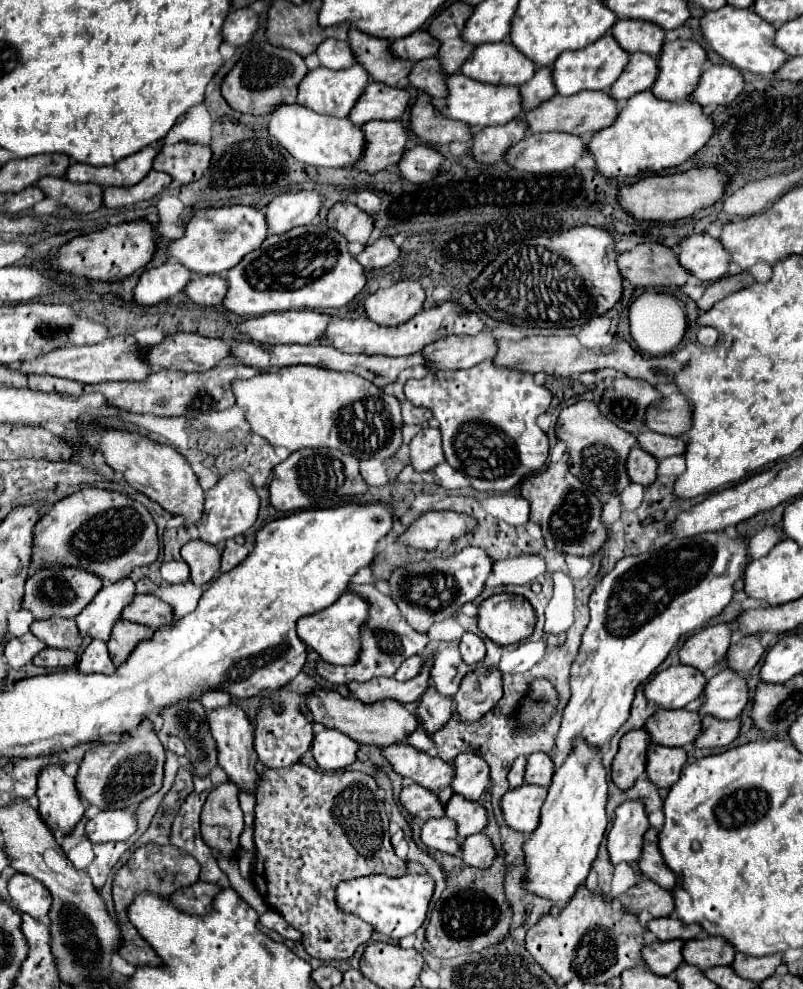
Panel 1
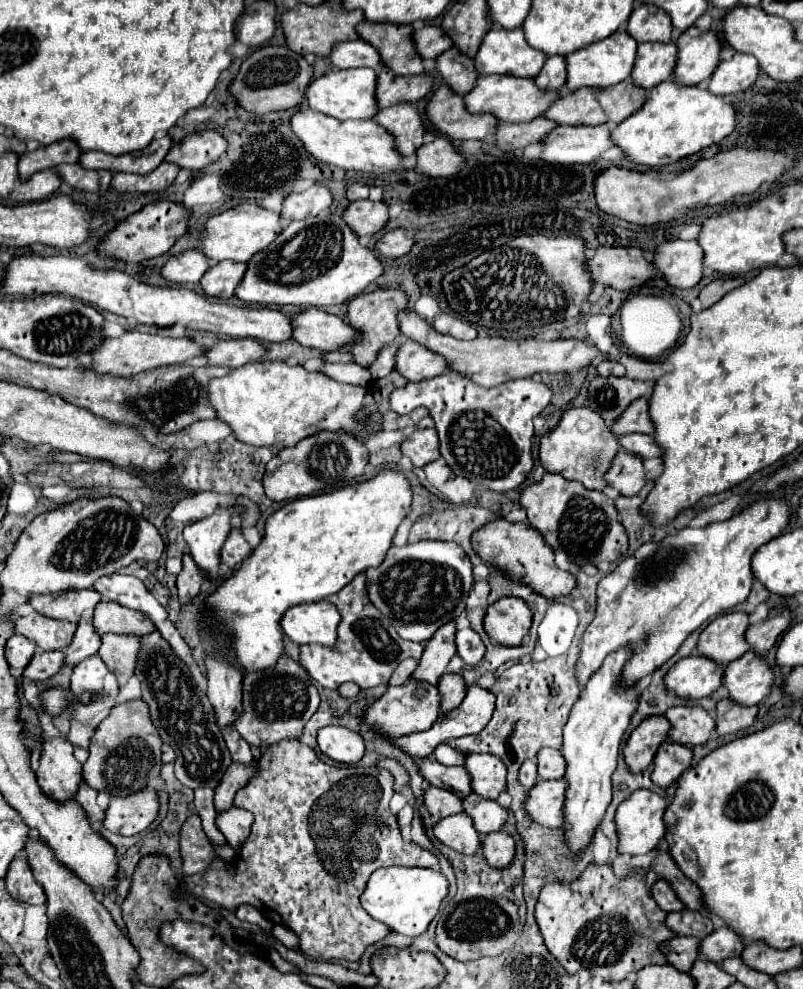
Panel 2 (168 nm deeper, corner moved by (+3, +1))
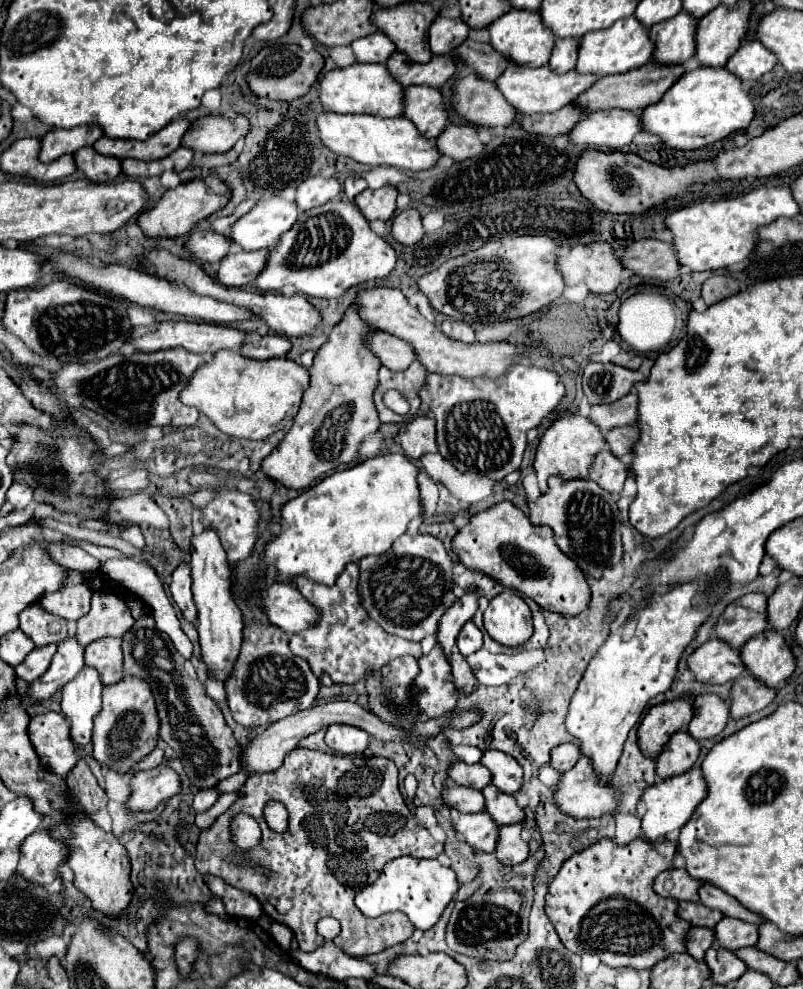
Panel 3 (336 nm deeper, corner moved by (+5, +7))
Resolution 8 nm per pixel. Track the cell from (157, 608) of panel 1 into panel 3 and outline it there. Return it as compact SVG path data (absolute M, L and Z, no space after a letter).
M95 592L91 600L91 610L83 618L77 620L77 640L87 646L93 640L105 636L123 636L133 624L131 610L123 598L113 592Z

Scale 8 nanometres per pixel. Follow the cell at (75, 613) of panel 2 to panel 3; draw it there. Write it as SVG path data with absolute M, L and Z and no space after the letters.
M63 586L61 590L45 594L39 598L39 604L49 612L65 620L79 620L89 612L93 592L83 586Z

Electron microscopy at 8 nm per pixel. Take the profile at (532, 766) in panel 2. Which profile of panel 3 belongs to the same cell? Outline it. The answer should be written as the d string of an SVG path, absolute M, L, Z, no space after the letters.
M543 766L543 768L539 768L539 780L547 786L547 788L555 788L555 784L559 782L559 772L555 770L555 768L551 768L551 766Z

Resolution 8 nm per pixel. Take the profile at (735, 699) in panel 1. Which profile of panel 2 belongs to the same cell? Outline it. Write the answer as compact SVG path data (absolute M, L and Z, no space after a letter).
M749 650L741 658L727 664L723 686L729 690L729 698L737 704L753 706L769 696L773 680L775 674L767 660Z

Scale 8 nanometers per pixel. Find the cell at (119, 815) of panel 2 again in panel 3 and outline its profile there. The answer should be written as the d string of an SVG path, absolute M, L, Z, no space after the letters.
M157 766L151 770L143 770L133 774L131 778L131 794L127 798L127 810L131 814L153 812L161 802L179 792L179 776L175 770L167 766Z

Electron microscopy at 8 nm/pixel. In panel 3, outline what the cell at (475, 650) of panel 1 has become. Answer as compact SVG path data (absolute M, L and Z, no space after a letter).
M469 620L469 622L461 628L461 632L459 632L459 636L457 636L457 648L459 648L459 652L461 652L463 656L469 656L469 654L477 652L481 646L483 646L483 634L481 634L481 630Z

